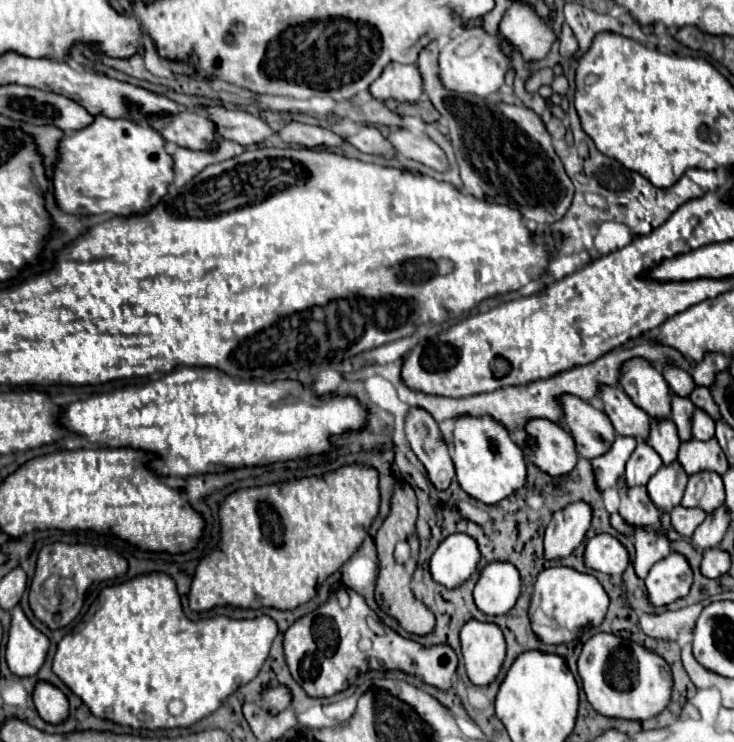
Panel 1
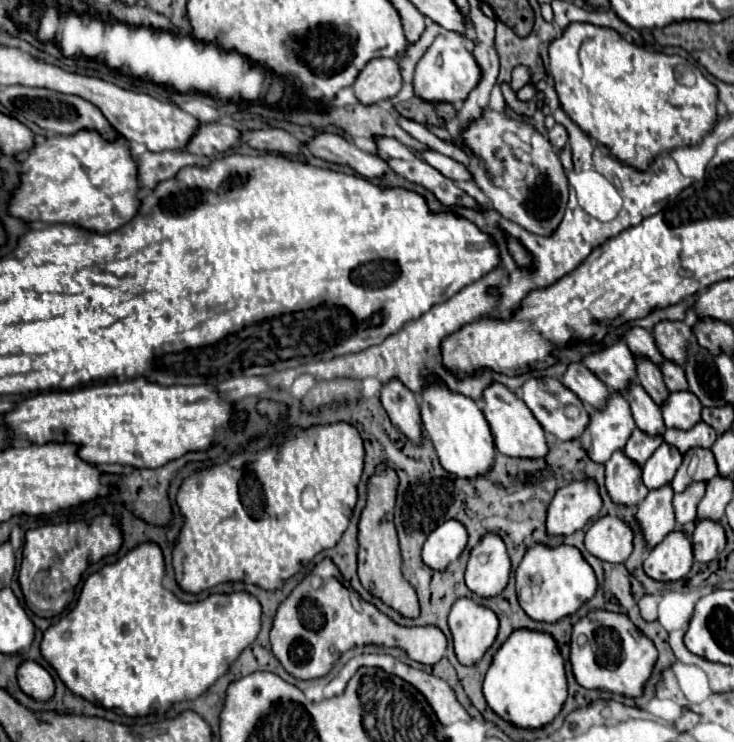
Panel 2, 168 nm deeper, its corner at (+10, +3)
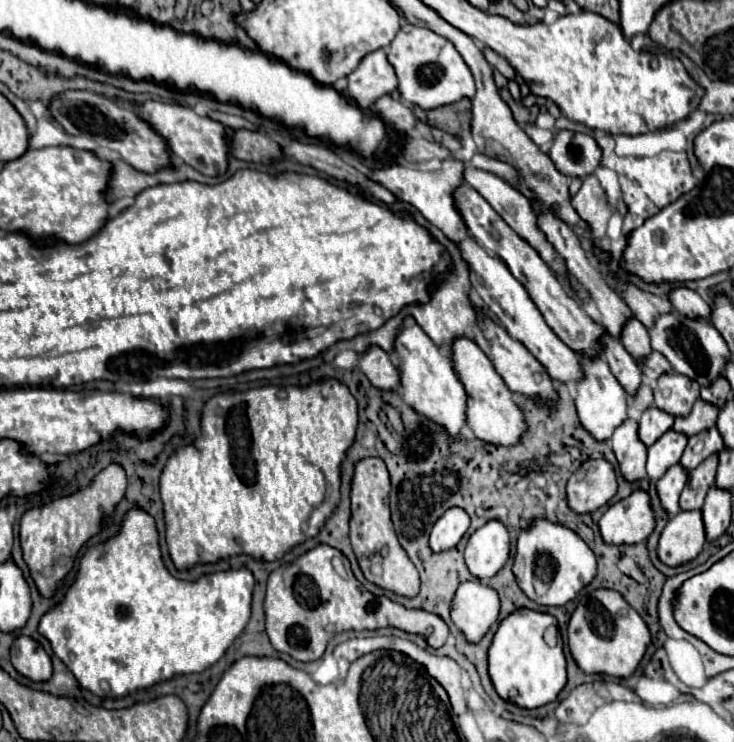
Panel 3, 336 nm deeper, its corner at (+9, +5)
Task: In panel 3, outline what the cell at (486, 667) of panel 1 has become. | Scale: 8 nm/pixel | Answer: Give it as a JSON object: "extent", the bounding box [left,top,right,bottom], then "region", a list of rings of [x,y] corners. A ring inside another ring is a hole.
{"extent":[451,580,499,644],"region":[[[481,580],[463,582],[451,602],[451,620],[469,644],[477,644],[499,618],[499,598]]]}

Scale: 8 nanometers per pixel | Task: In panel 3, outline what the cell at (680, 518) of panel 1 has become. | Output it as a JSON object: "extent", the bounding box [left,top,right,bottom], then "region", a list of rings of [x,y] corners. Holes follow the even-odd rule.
{"extent":[679,454,717,510],"region":[[[717,454],[709,456],[705,462],[701,462],[695,470],[689,472],[687,484],[681,492],[679,506],[681,510],[701,510],[703,500],[707,496],[707,490],[715,482],[715,472],[717,472]]]}

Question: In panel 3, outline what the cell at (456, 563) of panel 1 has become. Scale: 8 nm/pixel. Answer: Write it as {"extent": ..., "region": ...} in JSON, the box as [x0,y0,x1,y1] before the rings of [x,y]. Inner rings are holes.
{"extent":[429,508,469,552],"region":[[[449,508],[433,526],[429,548],[437,552],[445,552],[457,546],[463,534],[469,530],[469,516],[461,508]]]}

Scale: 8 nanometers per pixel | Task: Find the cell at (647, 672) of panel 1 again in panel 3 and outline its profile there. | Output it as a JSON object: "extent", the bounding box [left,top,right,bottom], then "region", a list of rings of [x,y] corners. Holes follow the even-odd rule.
{"extent":[569,590,651,678],"region":[[[591,590],[581,596],[569,620],[569,650],[585,674],[607,674],[629,678],[643,660],[651,644],[651,634],[643,618],[615,590]]]}

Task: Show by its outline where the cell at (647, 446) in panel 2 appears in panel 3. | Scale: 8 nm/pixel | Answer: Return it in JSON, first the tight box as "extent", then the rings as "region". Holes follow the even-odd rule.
{"extent":[637,406,673,446],"region":[[[649,406],[641,420],[639,420],[639,430],[637,430],[637,436],[639,440],[645,444],[645,446],[651,446],[655,444],[671,426],[673,426],[673,416],[655,408],[655,406]]]}

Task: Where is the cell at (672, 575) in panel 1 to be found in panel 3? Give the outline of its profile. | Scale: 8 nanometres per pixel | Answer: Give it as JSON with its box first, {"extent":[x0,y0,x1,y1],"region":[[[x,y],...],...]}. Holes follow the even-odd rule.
{"extent":[657,510,705,568],"region":[[[701,510],[679,512],[669,518],[657,546],[657,556],[663,564],[677,568],[695,560],[705,544],[705,528]]]}

